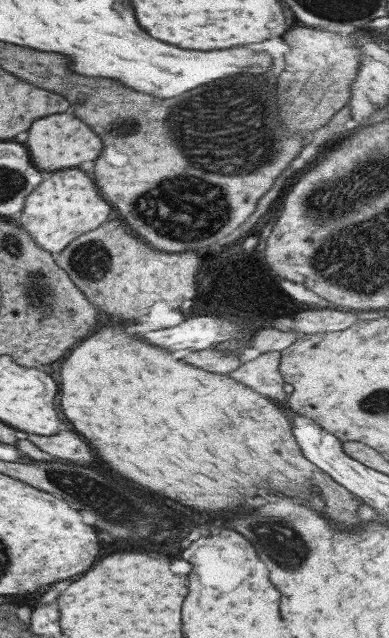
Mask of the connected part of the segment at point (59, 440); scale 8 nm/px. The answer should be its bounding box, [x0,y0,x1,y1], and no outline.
[27,431,94,461]

